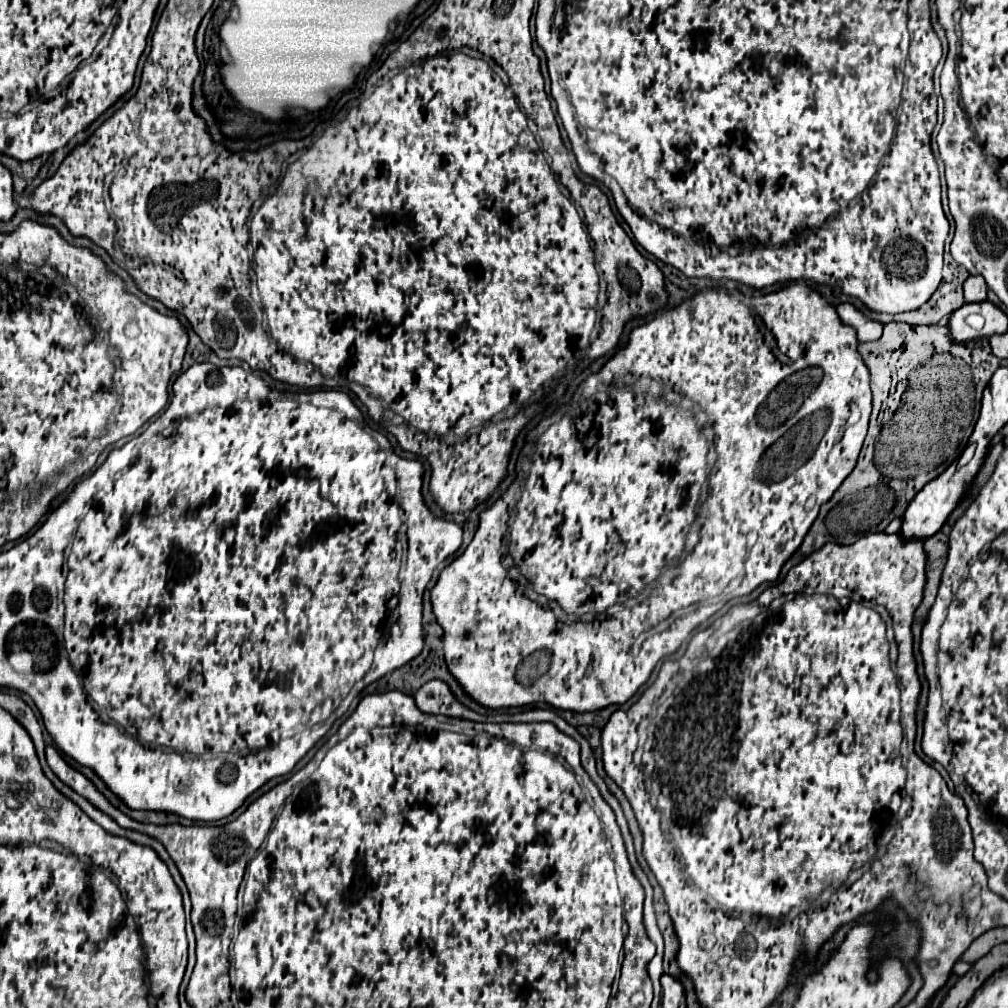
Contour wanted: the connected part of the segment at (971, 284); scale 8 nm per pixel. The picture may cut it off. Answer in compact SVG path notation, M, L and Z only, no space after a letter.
M979 275L969 277L963 287L965 287L965 301L967 303L985 301L985 297L987 297L987 285L985 285L983 277L979 277Z

